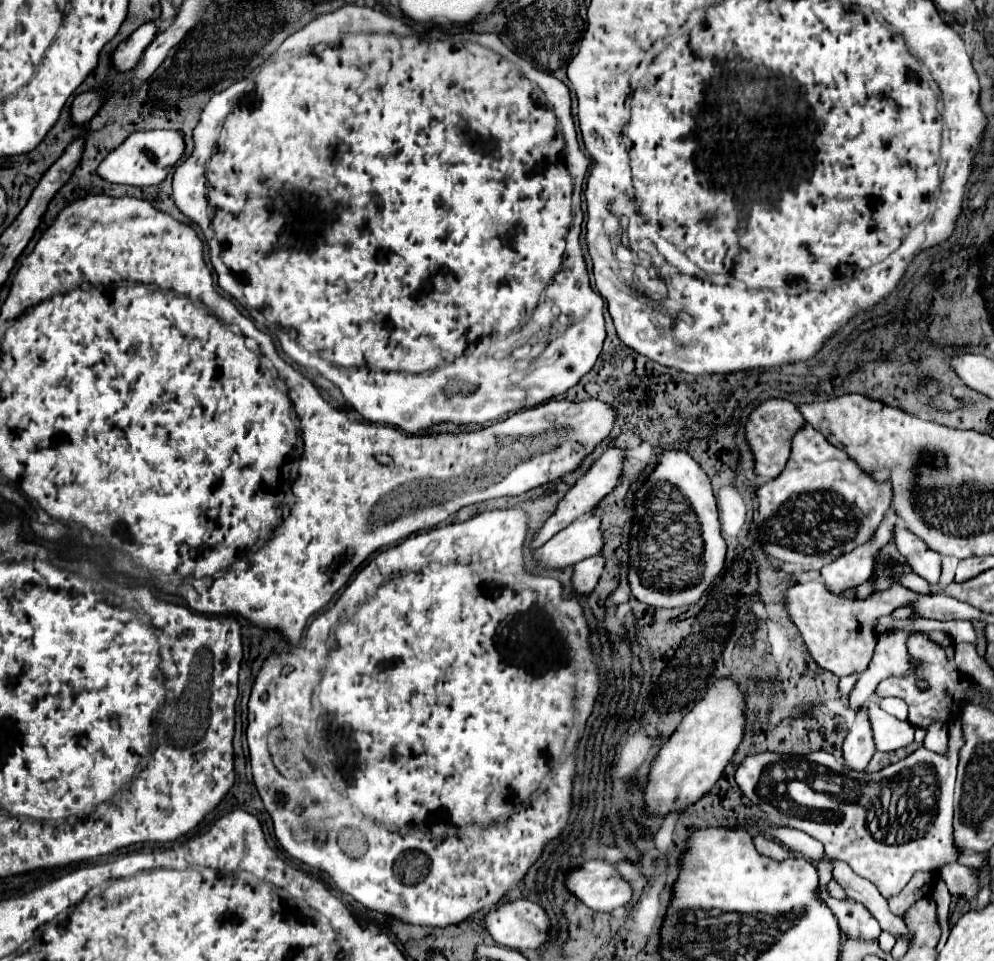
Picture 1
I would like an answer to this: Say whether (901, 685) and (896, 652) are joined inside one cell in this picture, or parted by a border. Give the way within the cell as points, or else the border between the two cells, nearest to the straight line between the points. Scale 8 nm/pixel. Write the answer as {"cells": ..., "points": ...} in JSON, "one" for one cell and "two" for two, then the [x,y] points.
{"cells":"two","points":[[875,691],[878,684],[885,679],[904,675],[911,671],[913,667],[911,652]]}

